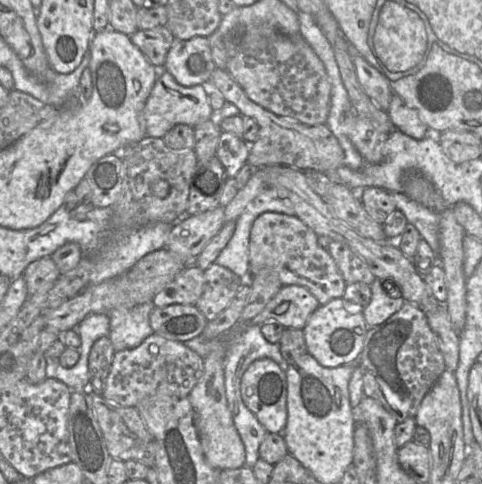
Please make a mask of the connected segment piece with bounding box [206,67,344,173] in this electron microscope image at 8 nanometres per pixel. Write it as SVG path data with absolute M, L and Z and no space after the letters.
M216 67L212 72L208 88L218 92L225 101L234 104L245 118L254 119L258 126L258 137L250 145L248 163L253 169L260 169L269 165L286 165L304 170L316 170L325 173L343 165L344 152L337 138L326 124L306 125L291 117L282 117L253 102L225 70Z

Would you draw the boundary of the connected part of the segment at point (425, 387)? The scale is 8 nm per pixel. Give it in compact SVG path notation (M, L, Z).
M404 302L403 306L383 323L369 327L358 359L358 366L362 373L364 395L380 402L398 422L415 416L423 397L446 369L425 312L410 302Z

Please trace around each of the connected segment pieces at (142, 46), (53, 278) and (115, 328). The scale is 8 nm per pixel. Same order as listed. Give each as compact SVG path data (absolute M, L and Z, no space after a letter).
M166 26L138 30L130 36L131 41L155 67L163 67L174 36Z
M43 257L30 263L22 273L29 296L49 291L61 275L51 257Z
M143 303L109 312L109 338L115 352L136 348L154 333L149 323L153 308L152 303Z

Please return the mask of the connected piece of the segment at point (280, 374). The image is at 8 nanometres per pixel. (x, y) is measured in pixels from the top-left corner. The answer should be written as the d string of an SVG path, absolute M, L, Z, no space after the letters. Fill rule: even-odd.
M270 358L255 360L241 380L241 397L268 433L282 433L287 423L287 380L284 367Z

